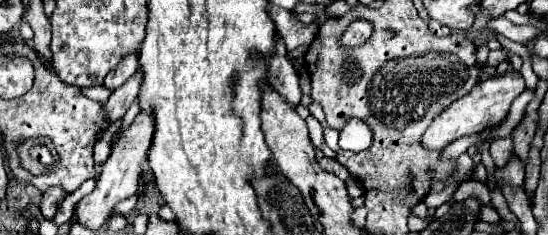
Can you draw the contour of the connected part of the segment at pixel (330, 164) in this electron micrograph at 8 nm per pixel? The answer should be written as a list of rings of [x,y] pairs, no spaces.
[[[323,157],[321,161],[321,167],[323,169],[327,169],[327,171],[331,171],[331,173],[335,173],[339,179],[343,179],[343,181],[347,181],[347,177],[349,177],[349,173],[347,173],[347,169],[343,169],[335,159],[327,159],[327,157]]]

